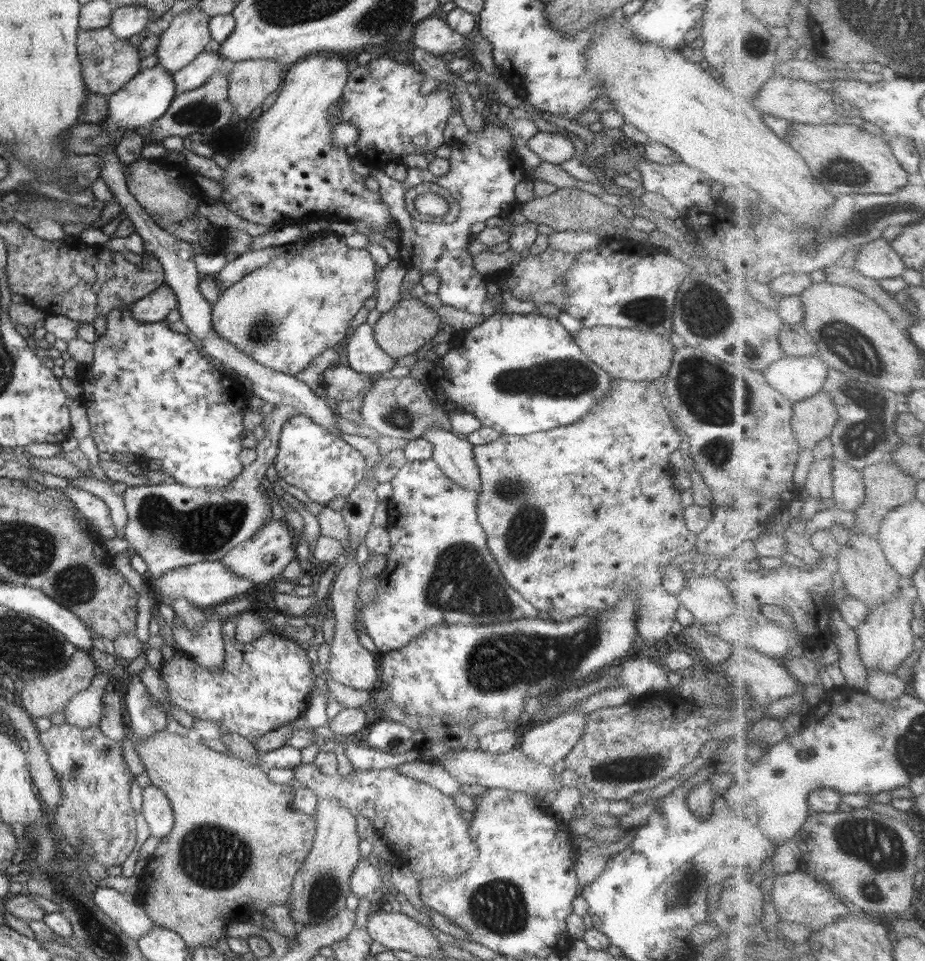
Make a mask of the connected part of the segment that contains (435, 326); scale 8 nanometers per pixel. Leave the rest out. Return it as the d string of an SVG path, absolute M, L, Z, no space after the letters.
M418 298L400 299L398 304L392 310L382 313L381 317L373 326L373 335L376 344L387 352L392 358L404 358L408 354L422 352L424 343L436 336L441 329L443 322L440 321L440 315L424 305Z

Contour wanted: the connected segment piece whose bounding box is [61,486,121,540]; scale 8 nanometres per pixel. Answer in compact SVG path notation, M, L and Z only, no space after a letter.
M65 486L61 491L75 504L82 516L90 520L90 524L98 530L100 537L109 540L121 535L114 527L110 509L103 500L87 490L74 486Z

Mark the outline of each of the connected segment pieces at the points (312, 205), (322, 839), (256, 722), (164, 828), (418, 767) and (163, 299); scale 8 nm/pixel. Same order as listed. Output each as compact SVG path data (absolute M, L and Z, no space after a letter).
M315 54L313 57L306 56L306 58L300 58L300 60L293 62L291 65L285 67L285 73L283 75L283 83L279 88L278 98L274 104L268 108L268 111L258 112L256 114L256 122L252 125L252 130L250 130L250 142L242 151L239 151L236 155L232 156L232 161L230 164L223 168L226 171L225 179L222 186L222 195L220 195L220 200L224 202L225 206L235 212L238 216L254 222L254 224L260 224L260 226L274 226L279 225L282 227L288 225L304 225L312 220L331 220L334 215L340 216L340 218L348 218L350 220L361 220L367 226L369 230L370 224L386 225L392 218L388 212L387 204L381 199L380 192L370 192L366 191L364 187L365 177L354 173L350 166L350 156L346 153L346 148L332 147L331 134L334 130L334 124L328 121L328 110L332 106L336 106L340 99L343 98L343 90L345 84L347 83L349 77L348 68L346 67L346 62L340 60L336 55L327 54Z
M333 796L318 799L315 818L316 836L309 855L292 882L292 896L287 906L294 923L302 928L331 920L347 908L345 903L352 893L350 878L354 868L358 868L359 860L363 858L359 849L361 839L358 837L356 827L359 818L348 809L344 809L342 802Z
M230 618L221 625L225 659L218 669L204 669L185 651L174 649L173 657L168 659L168 663L163 663L159 674L160 680L165 684L165 693L171 706L165 708L156 698L153 698L153 701L157 702L169 720L172 720L169 710L172 707L178 707L181 711L189 712L189 715L194 718L216 721L223 730L222 736L237 732L251 742L267 732L291 724L297 718L302 717L309 705L309 698L312 695L313 687L317 684L315 682L317 678L307 651L294 640L282 637L273 631L256 637L256 640L250 643L242 643L235 638L236 627L237 624Z
M157 786L143 788L141 812L149 826L151 836L164 838L172 832L174 813L167 794Z
M420 760L405 762L396 766L396 769L400 774L425 782L451 797L461 793L460 786L464 785L458 782L449 772L446 772L442 765L432 762Z
M165 283L143 299L131 304L131 313L136 320L156 322L168 319L169 312L177 308L173 290Z

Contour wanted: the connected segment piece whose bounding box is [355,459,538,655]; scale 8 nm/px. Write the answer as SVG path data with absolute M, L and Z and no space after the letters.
M429 459L429 460L424 460L424 461L422 461L422 460L414 460L414 461L408 461L408 462L406 462L406 464L405 464L405 465L404 465L404 467L403 467L403 468L402 468L402 469L401 469L401 470L400 470L400 471L399 471L399 472L398 472L398 474L397 474L397 475L396 475L396 476L395 476L395 477L394 477L394 478L392 478L392 480L391 480L391 481L390 481L390 484L391 484L391 485L392 485L392 488L393 488L393 492L392 492L392 496L390 496L390 498L389 498L389 499L388 499L388 500L387 500L387 511L388 511L388 512L389 512L389 515L388 515L388 517L387 517L387 520L388 520L388 523L387 523L387 525L386 525L386 526L385 526L385 528L386 528L386 531L388 531L388 539L390 539L390 548L391 548L391 549L390 549L390 552L388 552L388 554L385 554L385 556L386 556L386 558L387 558L387 563L386 563L386 566L385 566L385 569L384 569L384 570L383 570L383 571L382 571L382 572L381 572L381 573L380 573L380 574L379 574L379 575L377 575L377 577L376 577L376 578L375 578L375 579L376 579L376 580L377 580L377 583L376 583L376 588L375 588L375 597L374 597L374 598L373 598L373 601L370 601L370 602L369 602L369 603L366 603L366 604L364 604L364 603L361 603L361 602L360 602L360 601L358 601L358 596L357 596L357 601L356 601L356 602L355 602L355 608L356 608L356 612L355 612L355 614L356 614L356 615L357 615L357 618L359 618L359 619L360 619L360 620L362 620L362 624L364 624L364 630L366 630L366 634L368 634L368 636L370 636L370 638L372 638L372 640L373 640L373 642L374 642L374 644L375 644L375 645L376 645L376 646L377 646L377 653L378 653L378 654L379 654L379 655L381 655L381 654L383 654L383 653L387 653L387 652L388 652L388 651L393 651L393 650L396 650L396 649L399 649L399 648L402 648L402 647L403 647L403 646L404 646L404 645L405 645L405 644L408 644L408 643L409 643L409 642L410 642L410 641L411 641L411 640L414 640L414 639L415 639L415 638L416 638L416 636L418 636L418 635L420 635L420 634L421 634L421 632L422 632L422 631L426 631L426 630L428 630L428 629L429 629L429 628L430 628L430 627L438 627L438 626L440 626L440 625L445 625L445 624L458 624L458 623L460 623L460 624L480 624L480 623L482 623L482 624L494 624L494 623L505 623L505 622L506 622L506 621L511 621L511 620L518 620L518 619L521 619L521 618L529 618L529 619L531 619L531 618L534 618L534 617L537 617L537 616L538 616L538 609L537 609L537 608L536 608L536 607L535 607L535 606L534 606L534 605L533 605L533 604L532 604L532 603L530 603L530 602L528 602L528 601L527 601L527 600L526 600L526 599L525 599L525 598L524 598L524 597L523 597L523 596L522 596L522 595L521 595L521 594L520 594L520 593L519 593L519 592L518 592L518 591L517 591L517 590L514 590L514 588L512 588L512 587L511 587L511 586L510 586L510 585L509 585L509 584L508 584L508 583L507 583L507 582L506 582L506 581L505 581L505 580L504 580L504 577L503 577L503 574L502 574L502 573L501 573L501 572L500 572L500 569L499 569L499 566L498 566L498 563L497 563L497 562L496 562L496 561L495 561L495 558L494 558L494 557L493 557L493 554L492 554L492 553L491 553L491 552L490 552L490 551L489 551L489 548L488 548L488 547L487 547L487 535L486 535L486 534L485 534L485 533L484 533L484 530L483 530L483 529L482 529L482 526L481 526L481 525L480 525L480 524L479 524L479 522L478 522L478 502L479 502L479 495L478 495L478 494L474 494L474 492L473 492L473 491L472 491L472 490L466 490L466 489L465 489L465 488L462 488L462 487L461 487L461 486L460 486L460 485L459 485L459 484L456 484L456 483L455 483L455 482L454 482L454 481L453 481L453 480L450 480L450 478L448 478L448 477L446 477L446 476L445 476L445 475L444 475L444 474L443 474L443 473L442 473L442 470L440 470L440 468L438 468L438 466L437 466L437 465L436 465L436 462L434 462L434 460L431 460L431 459Z

